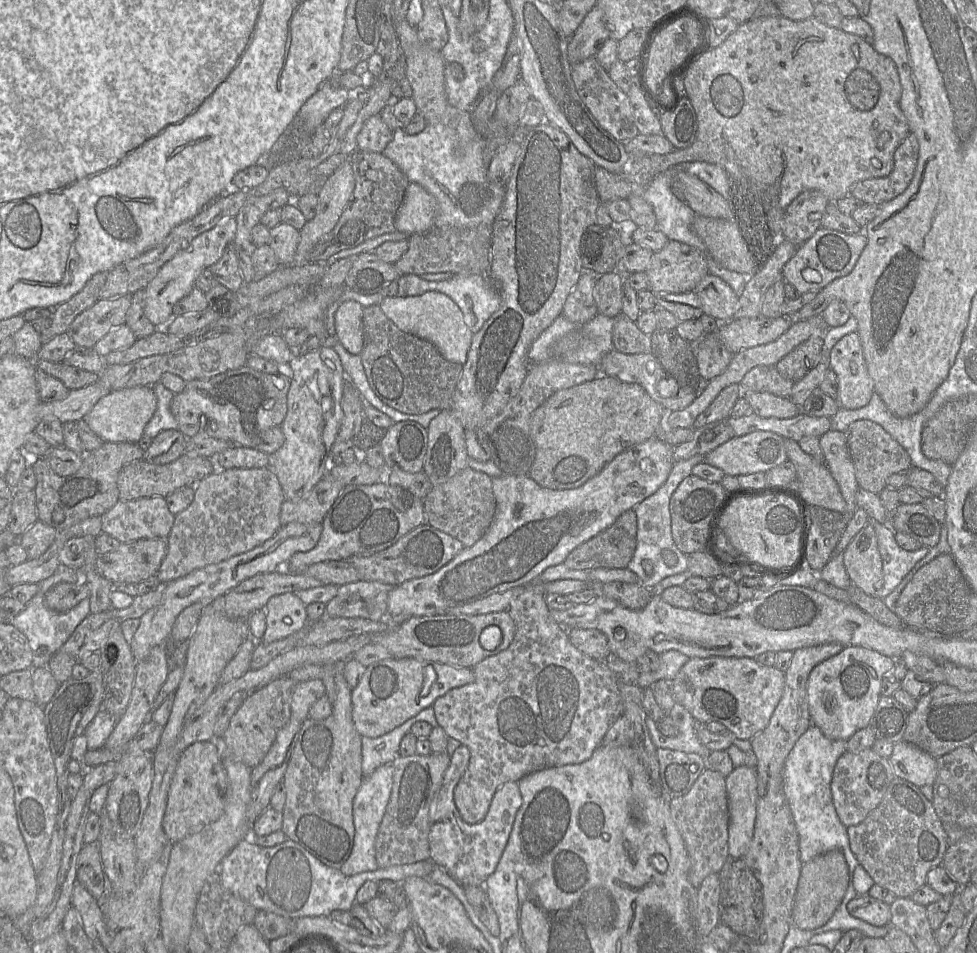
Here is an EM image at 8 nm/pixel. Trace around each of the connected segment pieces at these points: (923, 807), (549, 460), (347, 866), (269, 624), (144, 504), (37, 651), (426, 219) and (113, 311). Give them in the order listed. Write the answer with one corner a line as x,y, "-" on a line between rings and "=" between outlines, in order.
897,776
890,783
879,805
859,824
847,827
850,848
860,865
868,872
874,882
897,897
911,897
927,884
928,872
942,864
948,847
948,836
944,823
938,817
933,804
918,786
=
599,374
591,381
559,390
530,417
536,454
528,476
549,489
580,487
619,453
655,437
666,414
641,385
613,376
=
384,764
362,780
361,786
353,800
354,844
349,858
340,868
341,872
346,876
379,869
375,855
375,840
390,800
393,772
392,764
=
283,593
271,597
264,608
266,628
259,642
270,644
306,629
306,605
294,594
=
165,497
118,501
102,516
102,533
127,543
141,539
167,539
174,524
=
40,590
26,604
25,609
12,617
9,624
16,627
28,639
33,652
33,668
48,667
51,658
68,640
77,626
90,614
90,600
83,599
66,612
57,612
47,607
44,593
=
410,183
395,216
395,228
407,236
434,227
436,199
417,183
=
132,295
100,299
80,313
67,329
77,347
93,348
112,329
125,323

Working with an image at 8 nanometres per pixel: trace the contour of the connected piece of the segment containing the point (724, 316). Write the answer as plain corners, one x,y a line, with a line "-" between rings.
708,274
695,287
694,292
701,302
703,314
721,323
734,318
739,296
720,277

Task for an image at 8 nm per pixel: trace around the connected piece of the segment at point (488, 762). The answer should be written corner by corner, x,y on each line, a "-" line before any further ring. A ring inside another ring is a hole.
531,583
522,586
525,586
526,589
511,602
508,608
508,612
516,625
515,636
510,646
504,651
487,657
475,665
472,668
475,676
472,683
449,690
445,695
437,698
432,706
438,725
449,737
465,745
471,753
469,765
454,789
455,805
462,819
469,824
479,823
486,817
494,794
503,784
512,781
519,782
523,777
537,771
580,764
590,759
595,750
602,744
603,738
610,727
623,714
623,699
618,688
618,680
608,669
605,662
594,660
583,654
572,644
568,636
568,629
553,619
545,601
545,593
529,589
531,588

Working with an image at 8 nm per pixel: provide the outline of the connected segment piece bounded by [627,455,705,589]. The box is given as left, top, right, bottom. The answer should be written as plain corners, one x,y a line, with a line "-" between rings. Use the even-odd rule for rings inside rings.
695,455
689,459
675,462
667,481
654,494
634,508
638,526
637,546
627,569
636,573
639,582
648,589
654,588
666,577
688,570
688,555
677,548
672,537
670,499
679,484
691,475
692,468
704,462
704,457
703,455

